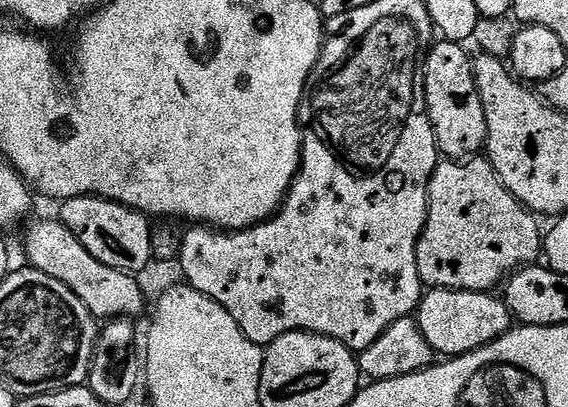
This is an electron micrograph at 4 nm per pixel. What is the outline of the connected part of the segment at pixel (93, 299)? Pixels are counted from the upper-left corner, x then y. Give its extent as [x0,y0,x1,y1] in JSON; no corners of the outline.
[23,217,147,319]

